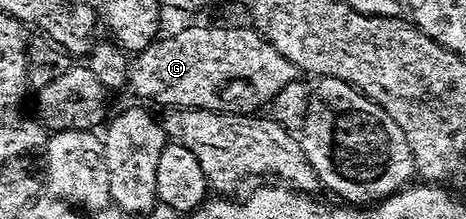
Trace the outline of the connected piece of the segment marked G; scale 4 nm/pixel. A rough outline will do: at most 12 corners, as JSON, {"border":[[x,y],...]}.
{"border":[[251,26],[184,27],[135,52],[127,90],[255,115],[298,79]]}

